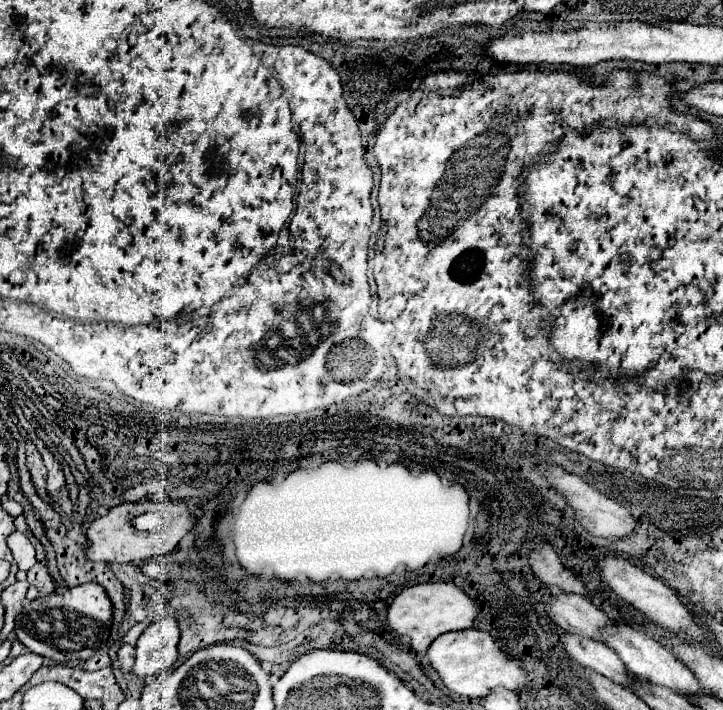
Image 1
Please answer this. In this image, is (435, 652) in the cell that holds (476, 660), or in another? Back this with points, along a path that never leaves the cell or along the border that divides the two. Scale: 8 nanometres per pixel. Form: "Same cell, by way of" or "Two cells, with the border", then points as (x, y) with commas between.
Same cell, by way of (456, 651)

